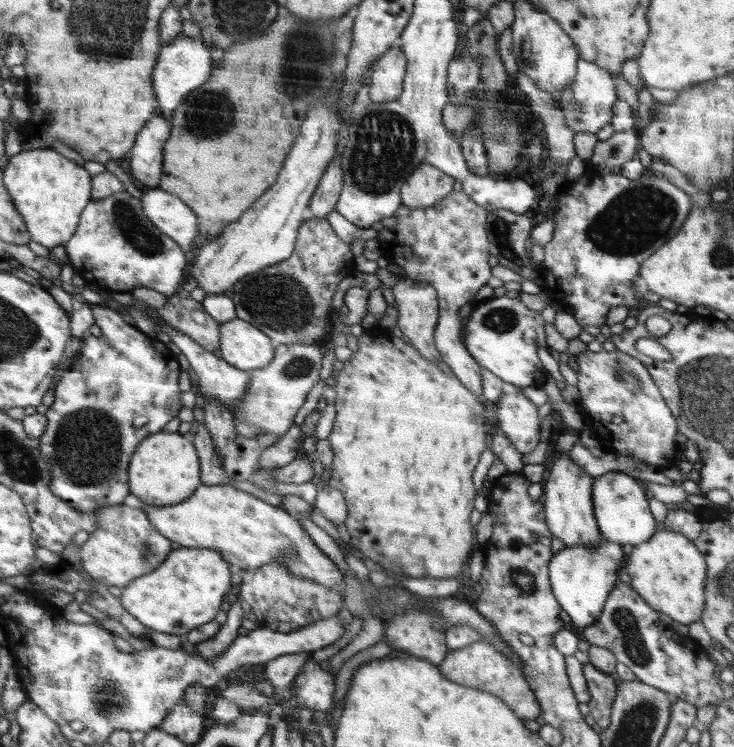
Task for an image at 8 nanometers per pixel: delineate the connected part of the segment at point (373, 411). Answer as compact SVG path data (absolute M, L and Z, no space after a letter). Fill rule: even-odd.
M365 335L354 347L354 354L343 362L342 370L337 371L335 409L337 410L334 428L327 439L333 450L333 463L327 488L337 488L345 498L347 516L345 525L350 535L352 545L364 553L368 560L381 563L385 570L391 570L395 575L406 575L407 578L454 578L465 580L466 570L470 570L470 562L474 562L474 554L481 547L478 543L478 526L474 526L474 510L478 510L478 462L482 462L482 454L490 449L493 427L490 425L490 414L486 412L487 398L479 398L472 390L460 381L441 358L429 361L422 358L417 347L408 345L399 337L389 335L386 339Z

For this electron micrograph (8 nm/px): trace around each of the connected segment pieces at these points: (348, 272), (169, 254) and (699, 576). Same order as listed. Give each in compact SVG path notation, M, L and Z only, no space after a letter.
M307 215L297 233L296 248L293 254L286 260L268 266L265 270L247 274L242 280L238 280L229 291L229 296L235 306L236 317L249 322L251 325L265 331L274 344L292 346L296 343L326 344L324 334L328 332L328 318L332 312L332 296L338 288L338 284L352 276L354 264L352 264L352 250L347 241L336 238L336 233L330 228L330 223L324 218L311 218Z
M123 189L86 205L81 225L66 249L69 262L82 276L84 284L95 284L120 296L146 286L168 298L183 284L186 254L177 242L146 218L141 199Z
M662 530L650 541L634 546L626 565L630 587L634 588L654 610L660 610L680 624L701 620L704 610L707 564L696 546L678 532Z

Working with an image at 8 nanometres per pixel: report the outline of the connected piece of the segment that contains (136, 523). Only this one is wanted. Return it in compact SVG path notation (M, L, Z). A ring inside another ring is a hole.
M116 505L100 508L95 515L98 530L90 533L88 541L80 548L82 563L94 581L100 581L109 588L124 588L130 582L153 573L180 548L153 526L146 510Z

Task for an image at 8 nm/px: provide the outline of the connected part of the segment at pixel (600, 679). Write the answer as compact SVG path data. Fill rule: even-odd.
M592 663L583 665L583 675L591 696L587 702L589 715L598 726L605 729L612 724L613 702L616 700L617 685L620 681L614 674L607 673Z

